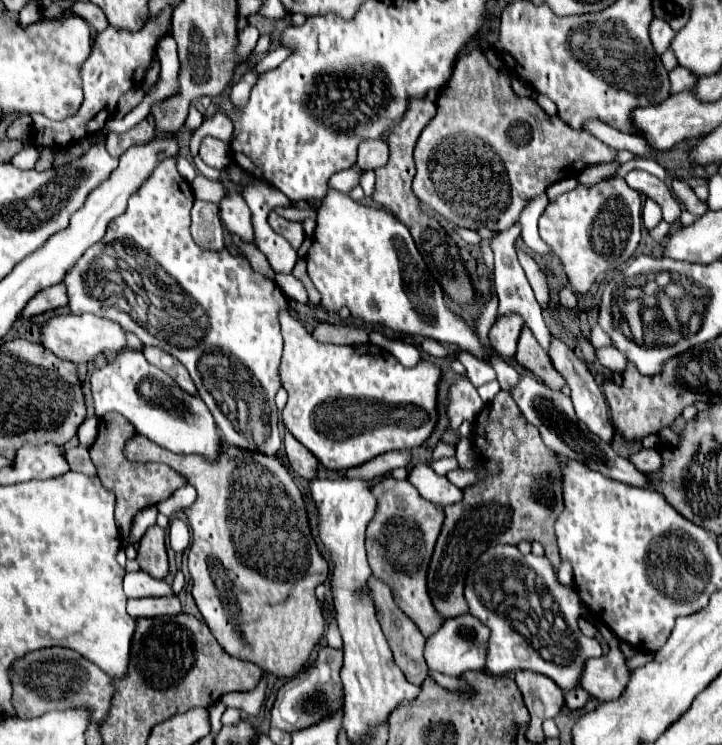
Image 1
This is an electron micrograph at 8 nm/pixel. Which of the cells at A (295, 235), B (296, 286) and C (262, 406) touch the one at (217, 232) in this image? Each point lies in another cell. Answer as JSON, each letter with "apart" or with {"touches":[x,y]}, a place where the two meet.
{"A":"apart","B":"apart","C":{"touches":[193,238]}}

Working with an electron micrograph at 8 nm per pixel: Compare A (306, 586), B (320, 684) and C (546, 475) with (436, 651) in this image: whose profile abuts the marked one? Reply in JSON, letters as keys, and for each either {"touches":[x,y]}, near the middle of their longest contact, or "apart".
{"A":"apart","B":"apart","C":{"touches":[455,617]}}

